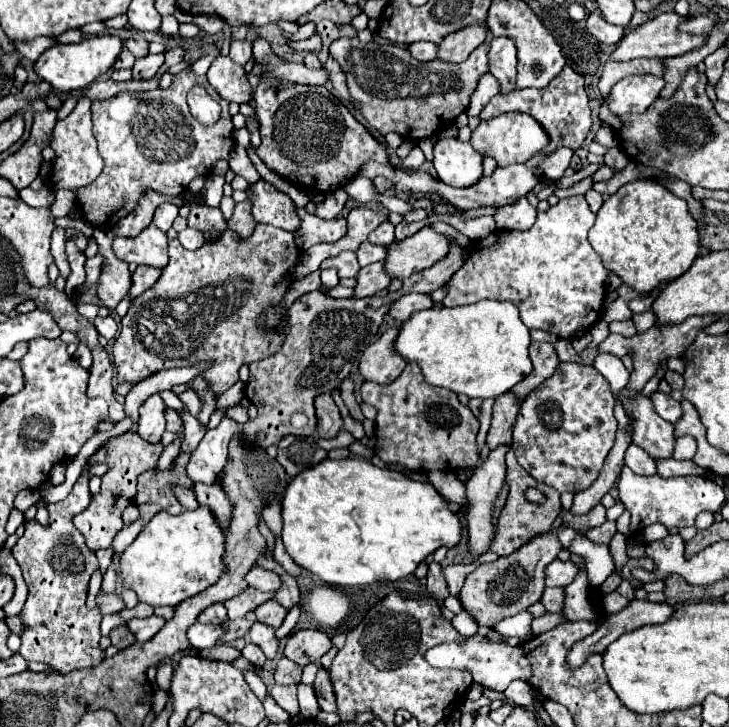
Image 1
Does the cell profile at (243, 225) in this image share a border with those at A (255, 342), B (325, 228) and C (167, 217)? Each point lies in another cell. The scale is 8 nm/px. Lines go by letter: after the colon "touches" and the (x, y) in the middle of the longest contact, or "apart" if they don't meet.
A: touches (251, 235)
B: apart
C: apart

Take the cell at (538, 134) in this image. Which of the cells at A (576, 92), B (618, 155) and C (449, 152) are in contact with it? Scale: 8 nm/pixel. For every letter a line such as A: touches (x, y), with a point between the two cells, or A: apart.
A: touches (527, 114)
B: apart
C: touches (475, 149)

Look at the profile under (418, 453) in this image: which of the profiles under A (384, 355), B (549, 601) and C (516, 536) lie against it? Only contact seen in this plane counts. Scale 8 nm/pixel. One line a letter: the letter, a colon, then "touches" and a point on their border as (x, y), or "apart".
A: touches (388, 382)
B: apart
C: apart

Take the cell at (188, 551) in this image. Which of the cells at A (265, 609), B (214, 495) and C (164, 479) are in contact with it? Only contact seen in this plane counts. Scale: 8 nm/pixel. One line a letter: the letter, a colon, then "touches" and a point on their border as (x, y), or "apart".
A: apart
B: touches (213, 514)
C: touches (172, 513)

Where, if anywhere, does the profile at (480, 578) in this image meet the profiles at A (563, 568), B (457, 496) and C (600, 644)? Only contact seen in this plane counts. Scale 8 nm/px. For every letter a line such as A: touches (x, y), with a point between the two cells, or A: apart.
A: touches (543, 571)
B: apart
C: apart

